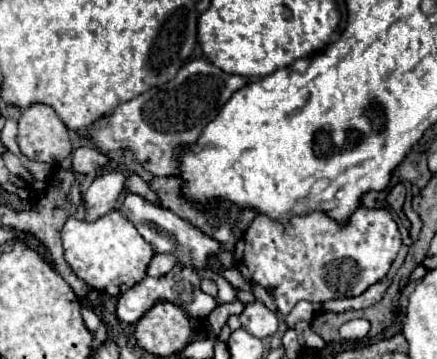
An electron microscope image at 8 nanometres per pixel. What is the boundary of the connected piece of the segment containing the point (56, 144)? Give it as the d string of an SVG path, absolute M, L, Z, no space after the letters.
M33 104L19 118L17 144L29 160L57 166L71 154L69 128L47 104Z

